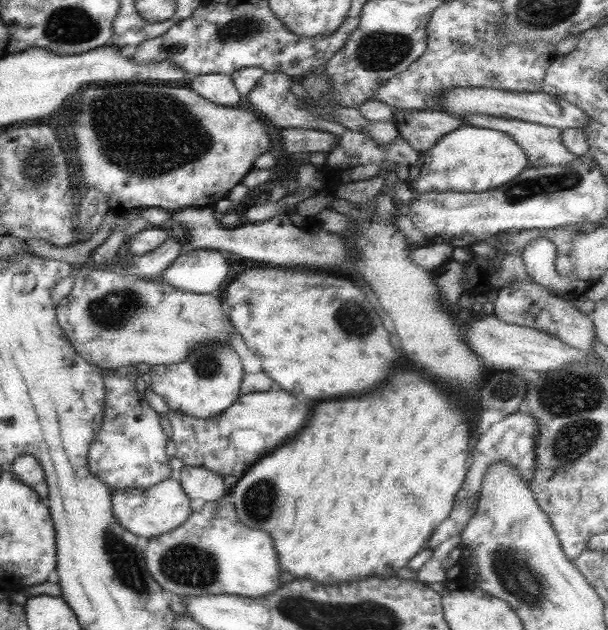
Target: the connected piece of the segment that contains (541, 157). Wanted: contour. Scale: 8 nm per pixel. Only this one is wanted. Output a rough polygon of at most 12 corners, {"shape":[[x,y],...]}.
{"shape":[[480,114],[466,125],[511,136],[530,166],[566,165],[577,156],[560,128]]}

